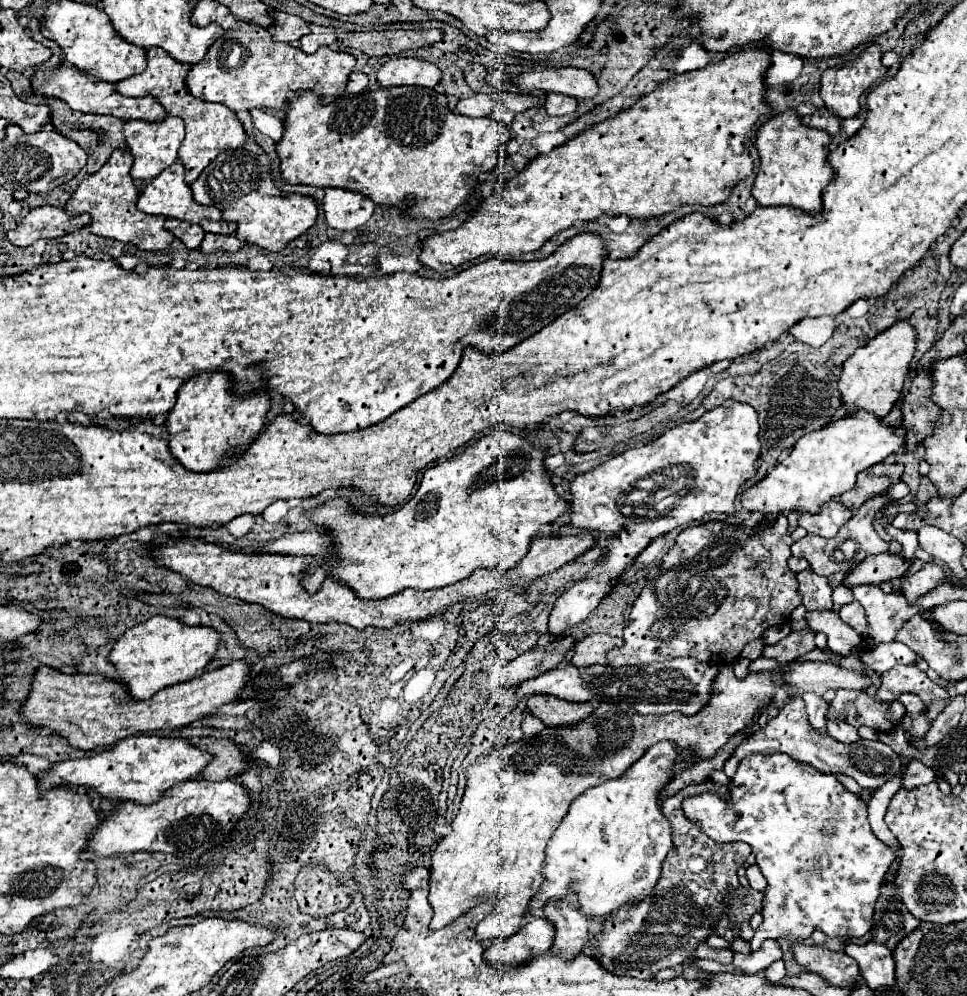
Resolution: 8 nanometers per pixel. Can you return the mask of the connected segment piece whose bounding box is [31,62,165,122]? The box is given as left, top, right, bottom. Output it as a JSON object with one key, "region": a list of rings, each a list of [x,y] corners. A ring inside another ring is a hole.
{"region":[[[63,62],[59,68],[49,70],[49,72],[35,72],[31,76],[31,86],[35,94],[41,96],[57,96],[61,100],[65,100],[73,110],[77,112],[85,112],[85,114],[113,114],[121,120],[129,120],[129,118],[137,118],[137,120],[145,120],[145,122],[161,122],[165,120],[165,110],[163,106],[157,102],[155,96],[147,94],[143,98],[125,98],[121,96],[113,84],[97,80],[95,76],[89,76],[87,72],[81,72],[79,68],[73,68],[69,62]]]}

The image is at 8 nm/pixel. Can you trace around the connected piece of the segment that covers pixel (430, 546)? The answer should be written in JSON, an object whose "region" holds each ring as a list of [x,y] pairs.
{"region":[[[495,428],[463,454],[449,462],[435,464],[425,470],[423,482],[415,496],[391,514],[361,514],[351,508],[349,498],[333,498],[315,508],[311,520],[325,526],[335,536],[339,566],[335,568],[341,582],[351,586],[363,600],[379,600],[393,596],[405,588],[433,590],[465,580],[479,568],[495,568],[505,572],[515,568],[529,552],[531,540],[543,524],[555,522],[567,512],[567,500],[555,492],[551,472],[545,468],[547,450],[535,446],[525,434],[513,434],[507,428]]]}

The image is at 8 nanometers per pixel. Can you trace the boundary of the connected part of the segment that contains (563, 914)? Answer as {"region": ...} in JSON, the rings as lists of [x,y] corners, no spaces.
{"region":[[[569,890],[561,900],[549,900],[545,908],[529,912],[521,923],[521,928],[539,917],[547,918],[555,924],[557,934],[551,952],[573,958],[583,950],[591,918],[587,918],[581,908],[577,908],[577,894],[573,890]]]}

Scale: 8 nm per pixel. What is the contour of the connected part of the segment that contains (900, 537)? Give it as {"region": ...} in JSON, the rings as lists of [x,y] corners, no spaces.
{"region":[[[889,524],[885,530],[887,530],[887,534],[889,534],[893,540],[897,540],[897,542],[903,546],[903,556],[905,556],[905,558],[909,558],[909,560],[913,560],[913,558],[915,558],[915,550],[919,548],[917,532],[897,530],[897,528],[895,528],[895,526],[891,526],[891,524]]]}

